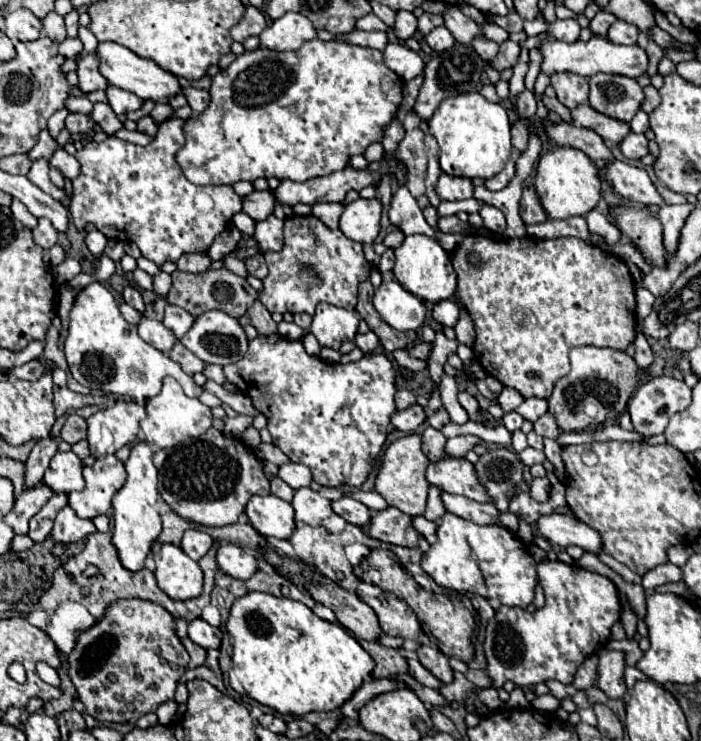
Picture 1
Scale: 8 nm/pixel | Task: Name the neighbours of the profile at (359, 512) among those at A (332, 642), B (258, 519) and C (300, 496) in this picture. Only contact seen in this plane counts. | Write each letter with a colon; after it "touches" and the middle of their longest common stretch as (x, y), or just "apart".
A: apart
B: apart
C: touches (330, 506)

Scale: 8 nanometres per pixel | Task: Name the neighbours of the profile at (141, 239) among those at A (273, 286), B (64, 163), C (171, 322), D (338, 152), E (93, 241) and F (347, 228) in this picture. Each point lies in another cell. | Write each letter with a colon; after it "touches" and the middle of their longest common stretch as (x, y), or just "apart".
A: apart
B: touches (79, 167)
C: apart
D: touches (182, 172)
E: touches (102, 233)
F: apart

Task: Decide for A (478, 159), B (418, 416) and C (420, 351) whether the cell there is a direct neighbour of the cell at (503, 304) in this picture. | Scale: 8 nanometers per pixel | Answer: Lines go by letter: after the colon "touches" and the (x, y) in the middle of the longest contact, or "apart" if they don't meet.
A: apart
B: apart
C: apart

